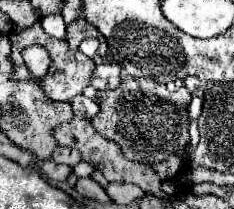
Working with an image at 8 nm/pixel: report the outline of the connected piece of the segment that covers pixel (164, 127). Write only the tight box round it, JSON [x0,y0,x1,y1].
[90,78,190,164]

